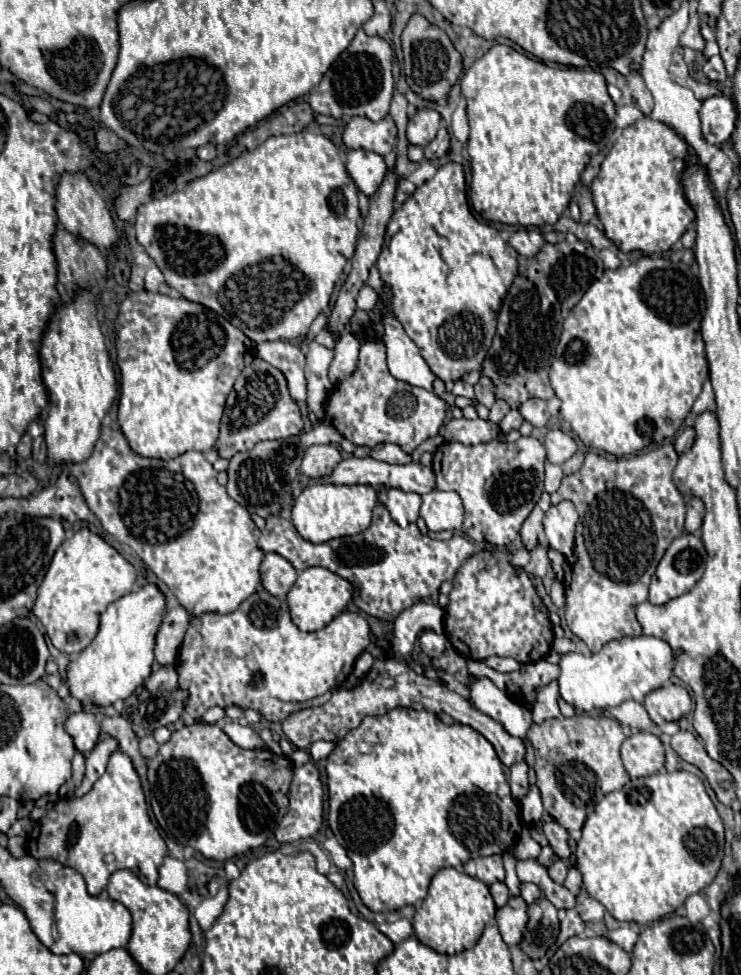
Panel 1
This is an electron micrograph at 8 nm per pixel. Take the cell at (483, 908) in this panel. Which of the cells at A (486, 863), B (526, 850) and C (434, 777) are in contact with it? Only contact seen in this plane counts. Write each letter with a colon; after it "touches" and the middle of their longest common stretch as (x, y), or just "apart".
A: touches (474, 877)
B: apart
C: touches (434, 875)

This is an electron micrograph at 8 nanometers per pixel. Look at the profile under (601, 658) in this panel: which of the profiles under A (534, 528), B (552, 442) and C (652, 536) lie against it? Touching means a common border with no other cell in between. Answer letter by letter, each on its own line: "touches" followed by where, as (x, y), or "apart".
A: apart
B: apart
C: touches (612, 641)

